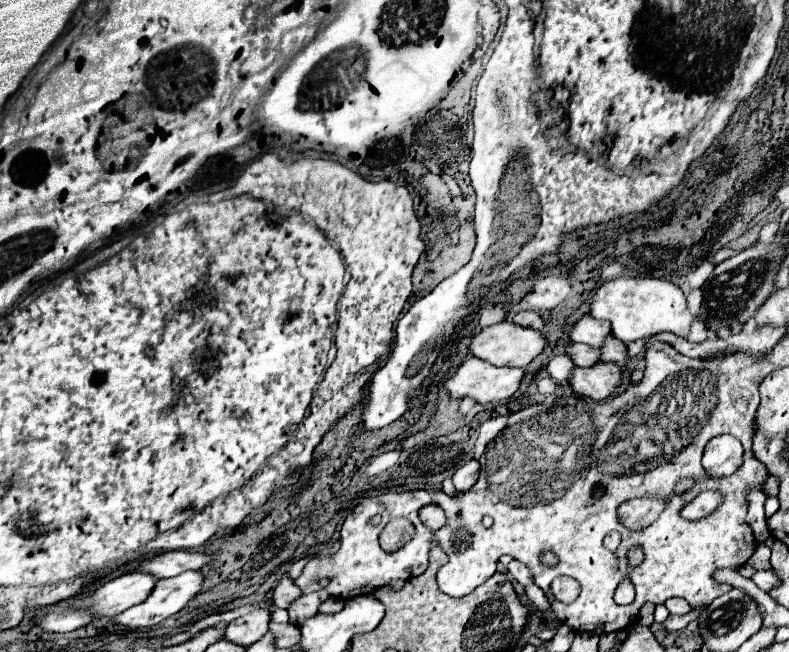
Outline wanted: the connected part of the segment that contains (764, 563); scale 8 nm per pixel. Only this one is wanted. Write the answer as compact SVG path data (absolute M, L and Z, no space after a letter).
M759 544L759 546L757 546L757 552L749 558L747 564L751 564L755 570L771 570L771 562L769 562L769 558L771 558L769 548L767 548L765 544Z

